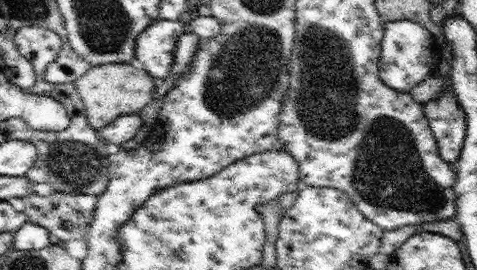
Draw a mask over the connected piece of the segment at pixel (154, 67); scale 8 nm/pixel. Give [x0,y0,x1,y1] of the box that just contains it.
[136,19,184,82]

